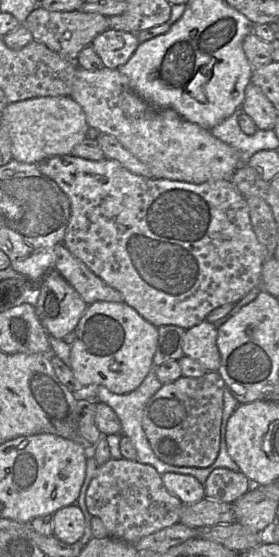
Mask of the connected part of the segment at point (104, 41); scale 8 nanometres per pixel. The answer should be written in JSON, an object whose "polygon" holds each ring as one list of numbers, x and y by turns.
{"polygon":[[112,28,98,34,91,43,104,66,111,69,125,64,139,44,136,33]]}

